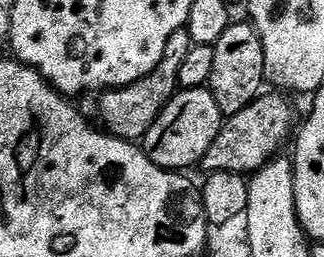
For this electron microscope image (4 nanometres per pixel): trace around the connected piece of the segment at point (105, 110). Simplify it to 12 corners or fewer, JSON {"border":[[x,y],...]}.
{"border":[[173,33],[153,73],[98,96],[108,135],[138,144],[180,90],[192,46]]}

